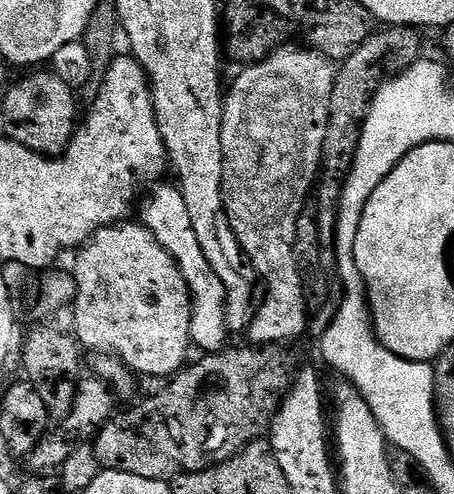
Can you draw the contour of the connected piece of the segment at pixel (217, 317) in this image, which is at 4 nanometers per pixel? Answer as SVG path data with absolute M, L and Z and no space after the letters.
M157 184L152 195L142 207L141 224L145 226L167 249L169 255L177 262L190 293L190 339L195 348L202 348L205 354L217 354L225 348L228 329L226 325L226 290L220 277L212 270L204 251L197 240L196 231L189 218L188 207L182 192L173 184Z

